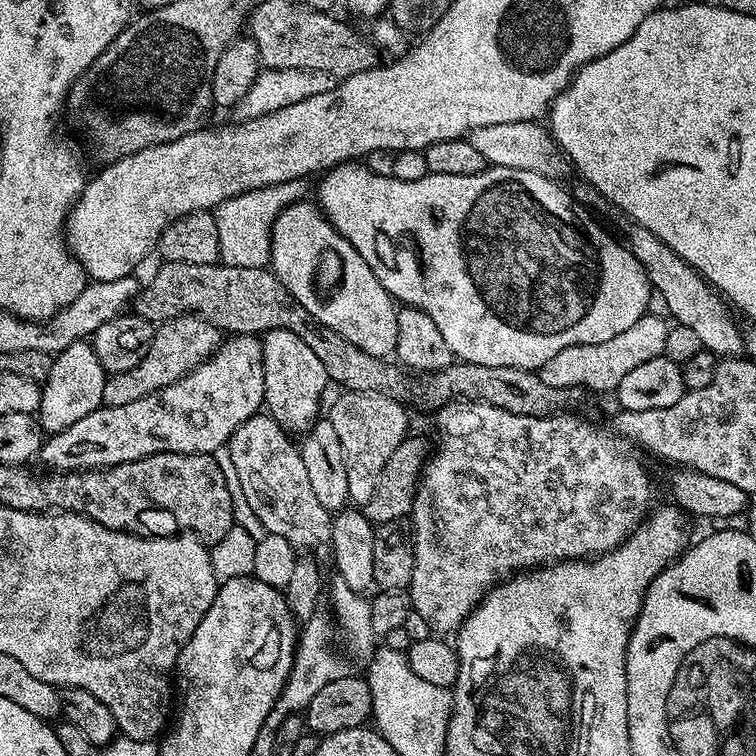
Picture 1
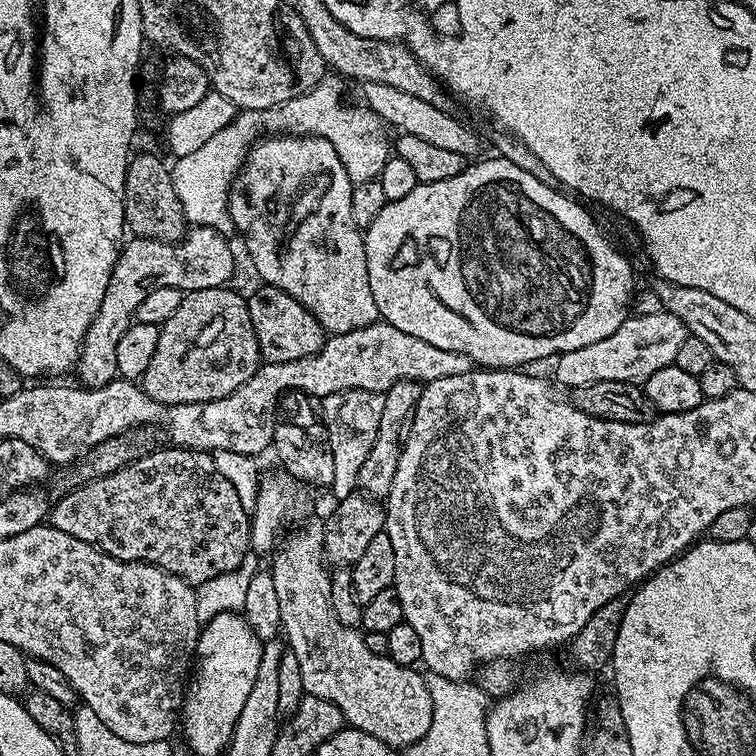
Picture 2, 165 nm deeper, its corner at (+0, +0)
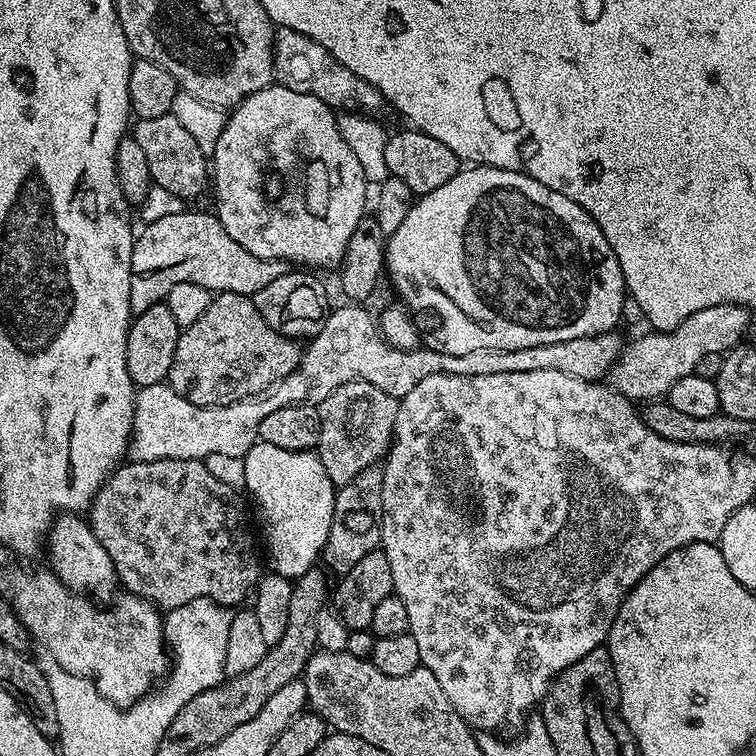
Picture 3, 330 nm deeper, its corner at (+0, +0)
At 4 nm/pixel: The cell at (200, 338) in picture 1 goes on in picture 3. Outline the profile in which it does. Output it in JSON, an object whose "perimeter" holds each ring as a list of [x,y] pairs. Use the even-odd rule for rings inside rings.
{"perimeter":[[[222,292],[213,295],[210,306],[194,326],[181,331],[166,382],[194,406],[226,406],[286,378],[300,364],[301,355],[301,345],[278,334],[258,314],[252,297]]]}

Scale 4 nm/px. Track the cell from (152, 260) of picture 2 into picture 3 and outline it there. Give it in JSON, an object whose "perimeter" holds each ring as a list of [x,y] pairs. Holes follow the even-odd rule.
{"perimeter":[[[211,211],[168,212],[150,221],[141,232],[139,229],[132,241],[130,306],[137,313],[167,301],[178,282],[194,282],[194,286],[202,286],[213,294],[233,292],[252,297],[288,271],[289,261],[258,258],[246,246],[238,246]]]}

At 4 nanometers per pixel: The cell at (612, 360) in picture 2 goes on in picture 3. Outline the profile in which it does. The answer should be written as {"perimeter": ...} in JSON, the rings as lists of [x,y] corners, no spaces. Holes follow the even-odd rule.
{"perimeter":[[[719,304],[690,314],[690,318],[683,320],[673,332],[645,331],[645,336],[640,336],[637,340],[630,341],[629,344],[627,341],[621,347],[620,357],[608,371],[607,383],[615,392],[633,402],[651,402],[657,398],[667,397],[670,386],[674,386],[678,378],[693,375],[699,360],[706,358],[706,354],[723,354],[741,343],[745,339],[744,331],[748,328],[748,316],[750,316],[749,309],[743,304]]]}

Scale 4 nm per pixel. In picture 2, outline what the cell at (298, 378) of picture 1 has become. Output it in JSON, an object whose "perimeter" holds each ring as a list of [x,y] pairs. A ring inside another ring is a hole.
{"perimeter":[[[272,284],[260,286],[253,296],[247,297],[250,310],[250,322],[254,322],[254,334],[258,338],[258,350],[261,361],[273,364],[274,362],[294,362],[310,358],[322,350],[326,333],[324,327],[290,294],[278,290]]]}

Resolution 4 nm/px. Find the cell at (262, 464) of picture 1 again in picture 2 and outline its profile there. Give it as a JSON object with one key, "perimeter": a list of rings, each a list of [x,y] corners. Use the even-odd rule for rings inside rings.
{"perimeter":[[[319,527],[304,528],[286,540],[275,549],[270,571],[274,578],[274,590],[278,593],[282,636],[287,651],[298,658],[305,693],[314,698],[326,698],[326,702],[334,702],[334,706],[342,710],[347,727],[362,730],[392,748],[403,750],[418,742],[426,730],[430,730],[430,722],[434,718],[427,679],[423,675],[420,677],[415,667],[398,665],[388,655],[373,654],[357,629],[347,628],[338,622],[332,609],[332,572],[326,563],[324,534]]]}

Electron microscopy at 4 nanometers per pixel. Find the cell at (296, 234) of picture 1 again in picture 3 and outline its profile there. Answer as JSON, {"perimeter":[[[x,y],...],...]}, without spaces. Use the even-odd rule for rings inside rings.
{"perimeter":[[[273,83],[267,88],[250,94],[227,113],[222,134],[218,138],[216,148],[210,153],[210,176],[214,184],[216,180],[214,214],[222,222],[222,226],[226,226],[226,234],[230,234],[230,238],[234,238],[234,242],[238,242],[238,246],[246,246],[246,250],[250,250],[250,254],[258,254],[258,258],[287,260],[293,265],[307,266],[312,270],[320,270],[316,268],[335,269],[344,259],[344,251],[350,242],[350,234],[354,234],[354,226],[358,226],[358,222],[366,215],[364,199],[367,198],[370,188],[362,174],[362,166],[358,162],[358,158],[354,158],[354,150],[350,150],[350,146],[346,146],[346,142],[338,130],[336,118],[337,113],[328,108],[326,102],[322,102],[310,94],[298,94],[298,90],[283,88],[278,83]]]}

